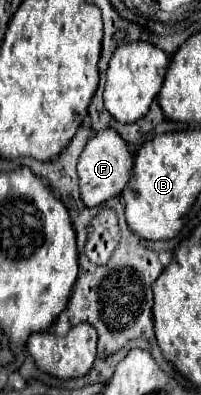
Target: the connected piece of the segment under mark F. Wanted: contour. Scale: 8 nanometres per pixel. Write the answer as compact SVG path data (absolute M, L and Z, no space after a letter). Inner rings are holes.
M114 129L98 131L84 147L78 159L78 179L80 179L80 197L86 207L96 207L110 197L122 193L124 185L130 179L132 169L132 155L128 153L126 141Z

